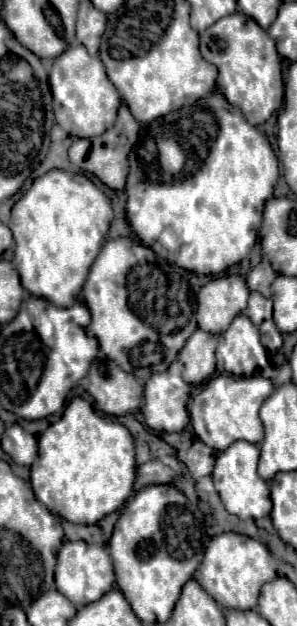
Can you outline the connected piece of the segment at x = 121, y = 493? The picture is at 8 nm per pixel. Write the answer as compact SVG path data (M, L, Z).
M74 397L64 415L50 425L38 439L38 459L30 467L30 483L36 499L48 507L50 513L64 517L70 513L72 523L94 525L108 513L122 507L134 487L136 477L136 459L134 459L134 439L130 431L112 419L96 413L94 407L82 397Z

